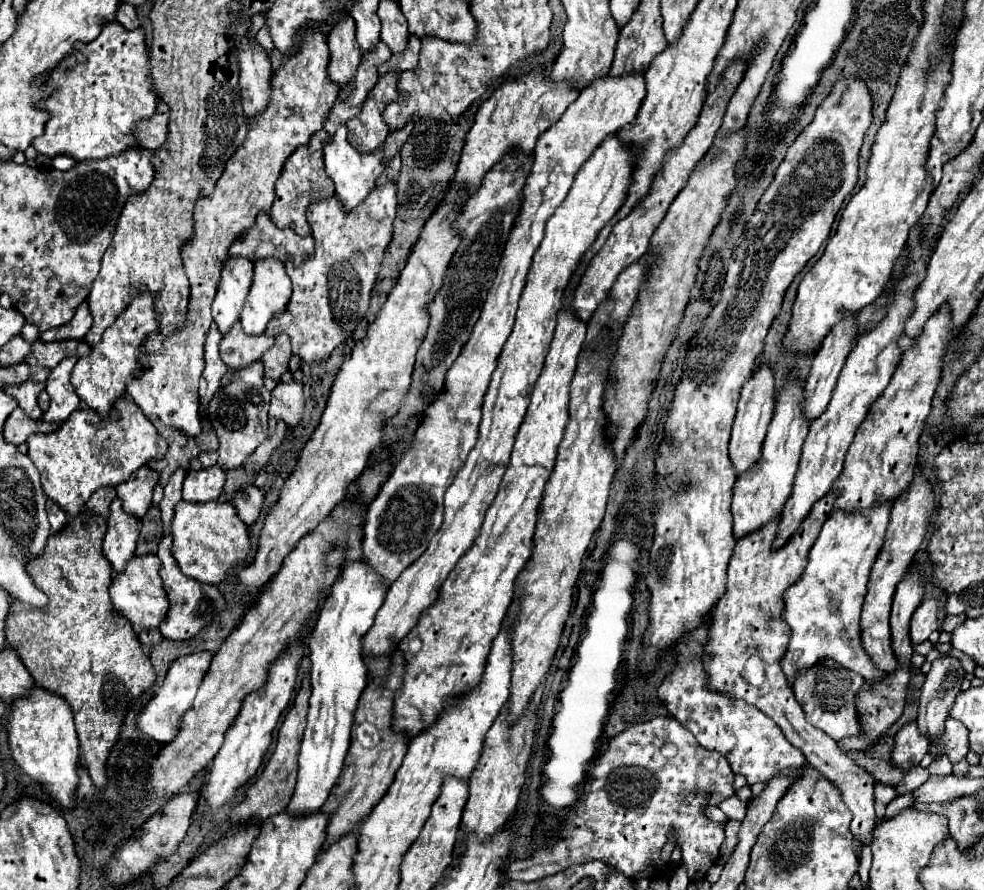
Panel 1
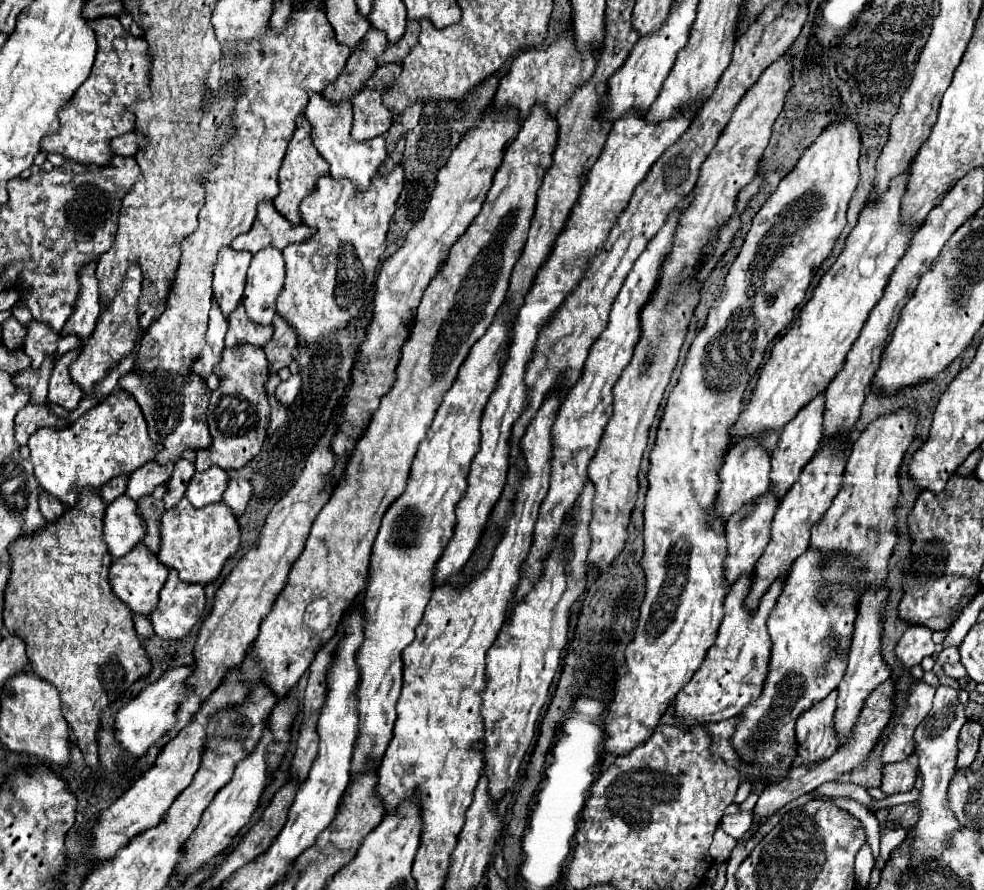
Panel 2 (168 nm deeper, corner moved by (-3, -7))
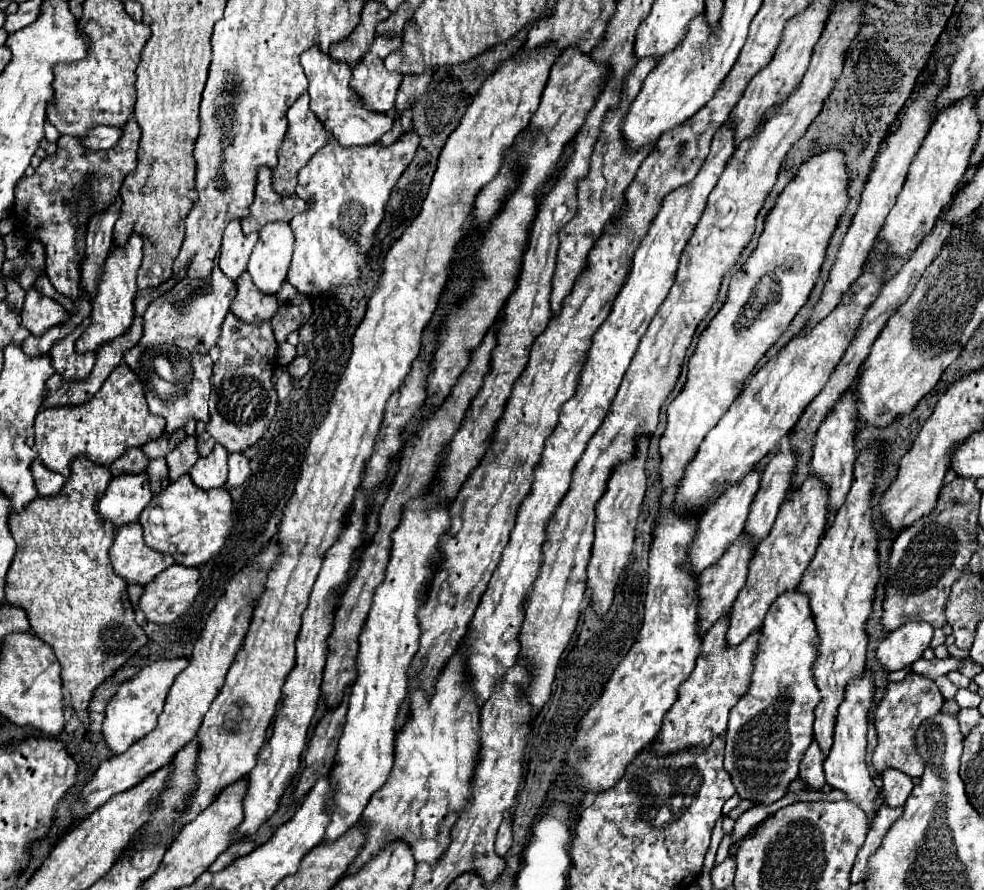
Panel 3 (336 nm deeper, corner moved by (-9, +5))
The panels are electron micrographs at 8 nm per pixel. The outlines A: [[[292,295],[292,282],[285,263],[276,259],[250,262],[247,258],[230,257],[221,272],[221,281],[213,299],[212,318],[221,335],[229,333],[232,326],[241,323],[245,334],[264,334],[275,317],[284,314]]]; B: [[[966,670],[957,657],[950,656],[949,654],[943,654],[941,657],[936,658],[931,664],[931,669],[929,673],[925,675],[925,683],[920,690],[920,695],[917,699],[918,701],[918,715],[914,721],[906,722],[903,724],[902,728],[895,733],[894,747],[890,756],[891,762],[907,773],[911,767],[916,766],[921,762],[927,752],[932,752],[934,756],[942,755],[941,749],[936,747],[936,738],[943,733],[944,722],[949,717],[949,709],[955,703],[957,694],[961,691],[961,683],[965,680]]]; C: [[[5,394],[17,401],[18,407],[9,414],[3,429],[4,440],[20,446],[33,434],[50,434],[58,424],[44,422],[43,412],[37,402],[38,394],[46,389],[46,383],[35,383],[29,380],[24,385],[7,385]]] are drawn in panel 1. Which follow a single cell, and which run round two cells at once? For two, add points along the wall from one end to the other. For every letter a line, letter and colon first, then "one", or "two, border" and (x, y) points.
A: two, border (254, 263), (252, 282), (240, 311), (240, 321)
B: two, border (915, 719), (918, 727), (930, 742), (930, 750)
C: two, border (18, 407), (34, 420), (41, 419)

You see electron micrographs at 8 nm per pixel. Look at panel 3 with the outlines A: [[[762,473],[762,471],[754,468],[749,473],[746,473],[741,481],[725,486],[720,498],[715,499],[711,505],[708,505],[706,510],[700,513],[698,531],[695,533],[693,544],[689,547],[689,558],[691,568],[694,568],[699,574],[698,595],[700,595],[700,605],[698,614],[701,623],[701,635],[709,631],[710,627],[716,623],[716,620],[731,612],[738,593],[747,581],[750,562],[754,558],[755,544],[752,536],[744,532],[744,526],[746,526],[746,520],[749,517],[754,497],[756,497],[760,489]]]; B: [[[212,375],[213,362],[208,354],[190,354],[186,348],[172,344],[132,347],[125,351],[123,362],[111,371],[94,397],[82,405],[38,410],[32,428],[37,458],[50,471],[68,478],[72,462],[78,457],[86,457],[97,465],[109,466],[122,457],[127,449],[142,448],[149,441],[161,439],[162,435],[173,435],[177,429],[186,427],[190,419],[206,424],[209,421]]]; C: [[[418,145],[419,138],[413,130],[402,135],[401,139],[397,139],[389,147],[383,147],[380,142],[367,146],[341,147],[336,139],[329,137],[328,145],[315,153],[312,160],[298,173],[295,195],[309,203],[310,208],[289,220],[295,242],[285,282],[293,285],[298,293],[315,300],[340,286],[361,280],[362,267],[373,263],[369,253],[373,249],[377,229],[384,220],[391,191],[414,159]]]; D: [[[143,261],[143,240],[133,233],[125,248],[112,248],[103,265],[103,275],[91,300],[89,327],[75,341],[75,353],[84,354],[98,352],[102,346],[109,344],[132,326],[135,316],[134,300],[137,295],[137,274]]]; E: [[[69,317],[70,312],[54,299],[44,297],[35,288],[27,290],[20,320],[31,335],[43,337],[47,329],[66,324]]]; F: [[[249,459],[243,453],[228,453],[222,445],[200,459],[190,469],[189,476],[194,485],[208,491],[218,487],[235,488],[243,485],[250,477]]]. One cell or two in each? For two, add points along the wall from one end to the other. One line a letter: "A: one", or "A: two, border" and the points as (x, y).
A: two, border (743, 532), (724, 550), (716, 562), (698, 573)
B: two, border (122, 362), (133, 372), (142, 386), (148, 409), (165, 421), (165, 433)
C: one
D: one
E: one
F: two, border (229, 454), (226, 461), (226, 486)

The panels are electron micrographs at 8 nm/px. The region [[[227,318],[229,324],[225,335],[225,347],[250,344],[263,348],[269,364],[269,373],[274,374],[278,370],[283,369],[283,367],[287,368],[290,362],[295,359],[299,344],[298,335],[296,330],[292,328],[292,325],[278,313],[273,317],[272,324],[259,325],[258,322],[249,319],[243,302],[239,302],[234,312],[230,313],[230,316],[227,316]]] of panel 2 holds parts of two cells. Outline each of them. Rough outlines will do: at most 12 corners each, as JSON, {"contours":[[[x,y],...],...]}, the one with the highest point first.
{"contours":[[[243,302],[227,318],[225,347],[263,348],[274,326],[250,320]],[[278,313],[274,333],[263,350],[269,373],[295,359],[299,339]]]}

